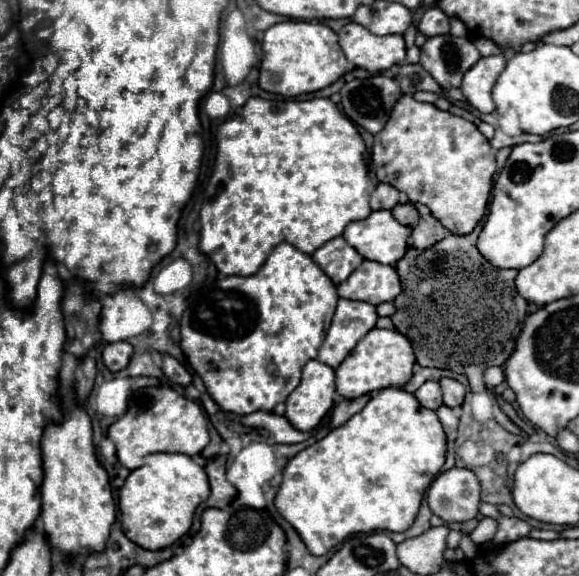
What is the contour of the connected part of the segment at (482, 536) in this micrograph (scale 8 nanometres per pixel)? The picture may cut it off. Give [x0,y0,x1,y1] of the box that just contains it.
[470,517,498,545]

